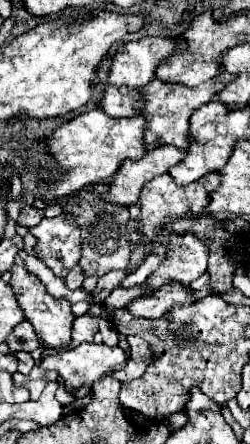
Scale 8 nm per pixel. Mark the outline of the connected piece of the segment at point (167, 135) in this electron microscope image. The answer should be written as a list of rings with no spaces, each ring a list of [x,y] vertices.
[[[218,73],[214,79],[200,83],[198,87],[186,87],[186,85],[170,85],[164,83],[160,79],[154,79],[150,83],[146,83],[146,87],[138,87],[140,97],[144,107],[140,109],[142,117],[146,119],[146,131],[144,131],[144,143],[148,149],[154,149],[158,145],[174,145],[178,149],[186,149],[190,145],[190,137],[188,137],[188,129],[190,129],[190,115],[210,103],[212,99],[216,99],[216,93],[226,87],[226,83],[230,83],[234,77],[230,73]]]

